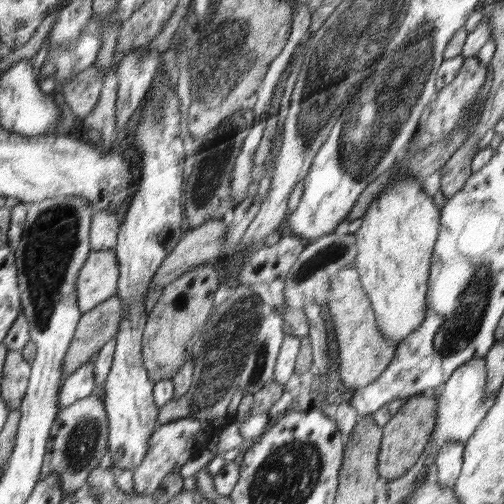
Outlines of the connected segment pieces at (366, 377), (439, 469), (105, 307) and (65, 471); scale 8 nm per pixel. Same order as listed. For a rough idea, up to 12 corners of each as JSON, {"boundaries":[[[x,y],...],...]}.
{"boundaries":[[[354,266],[330,279],[327,308],[344,386],[362,389],[390,364]],[[444,443],[435,456],[434,475],[453,487],[465,445]],[[114,295],[83,314],[65,354],[62,383],[115,336]],[[104,400],[60,409],[41,476],[78,494],[108,461]]]}

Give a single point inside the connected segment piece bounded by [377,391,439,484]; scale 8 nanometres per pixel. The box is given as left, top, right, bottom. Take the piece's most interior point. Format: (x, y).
(404, 437)

